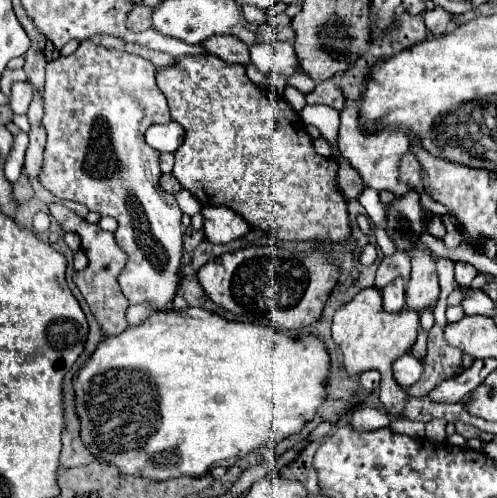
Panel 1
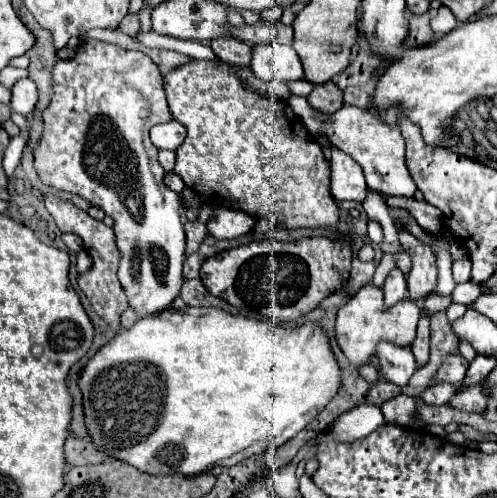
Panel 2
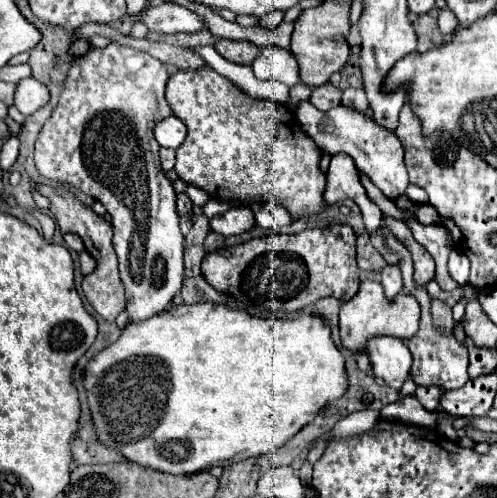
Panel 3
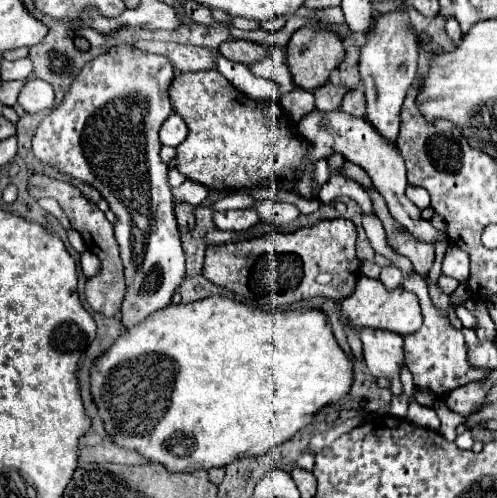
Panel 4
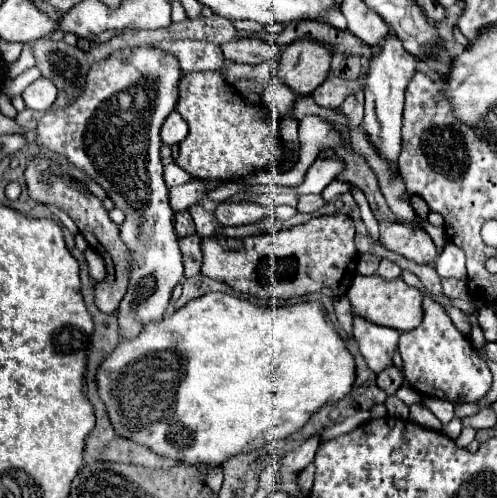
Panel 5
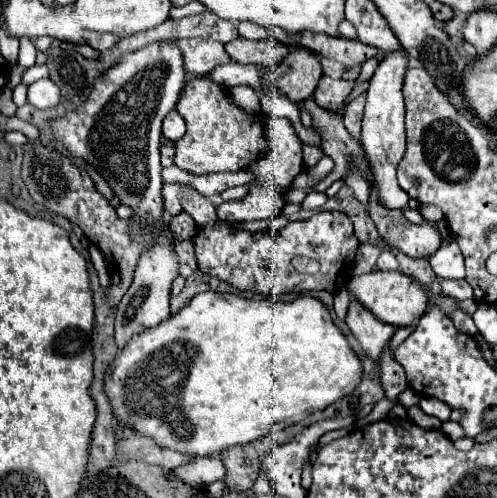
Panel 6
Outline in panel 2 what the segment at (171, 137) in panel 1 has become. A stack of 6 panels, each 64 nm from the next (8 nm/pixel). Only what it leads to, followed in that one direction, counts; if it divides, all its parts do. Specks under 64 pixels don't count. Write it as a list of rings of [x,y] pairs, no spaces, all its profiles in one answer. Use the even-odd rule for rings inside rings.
[[[170,120],[164,124],[156,124],[150,130],[150,138],[152,138],[154,146],[158,146],[158,148],[176,150],[186,138],[186,128],[178,120]]]

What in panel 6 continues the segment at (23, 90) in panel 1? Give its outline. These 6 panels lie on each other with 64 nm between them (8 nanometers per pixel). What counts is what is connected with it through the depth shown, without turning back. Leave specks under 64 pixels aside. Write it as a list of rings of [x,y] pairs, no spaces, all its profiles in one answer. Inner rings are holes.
[[[48,78],[38,80],[28,88],[28,102],[38,110],[56,108],[60,102],[60,88],[56,88],[56,84]]]

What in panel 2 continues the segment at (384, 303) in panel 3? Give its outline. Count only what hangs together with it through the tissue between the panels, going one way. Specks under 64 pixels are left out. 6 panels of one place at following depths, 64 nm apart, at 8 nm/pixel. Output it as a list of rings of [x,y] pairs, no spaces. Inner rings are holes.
[[[374,284],[362,286],[356,296],[352,296],[338,312],[336,318],[336,340],[346,358],[350,360],[352,366],[362,366],[370,362],[376,350],[376,342],[388,340],[394,342],[396,346],[408,346],[416,338],[416,324],[420,318],[420,308],[416,302],[404,298],[398,304],[386,308],[382,300],[382,290]]]

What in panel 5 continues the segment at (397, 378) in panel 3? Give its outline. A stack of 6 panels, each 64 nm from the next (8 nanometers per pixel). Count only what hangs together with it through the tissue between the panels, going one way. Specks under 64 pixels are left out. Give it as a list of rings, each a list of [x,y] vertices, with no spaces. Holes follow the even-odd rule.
[[[354,316],[352,334],[360,346],[364,360],[376,374],[392,364],[392,352],[398,346],[400,332],[396,332],[394,328],[370,324],[368,320]],[[404,384],[404,386],[396,392],[396,396],[398,396],[404,404],[408,404],[408,406],[418,404],[418,402],[422,400],[422,396],[418,396],[418,394],[416,394],[416,390],[412,390],[408,384]]]

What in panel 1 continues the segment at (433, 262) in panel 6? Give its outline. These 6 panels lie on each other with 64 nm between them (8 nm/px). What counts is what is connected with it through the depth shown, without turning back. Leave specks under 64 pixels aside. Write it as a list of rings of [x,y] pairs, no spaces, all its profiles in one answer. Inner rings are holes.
[[[458,262],[456,264],[454,276],[456,276],[456,282],[460,286],[470,286],[470,282],[476,278],[476,274],[478,274],[478,270],[472,264],[468,264],[468,262]]]

